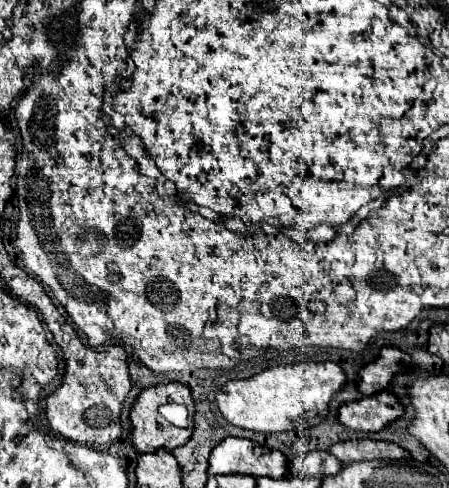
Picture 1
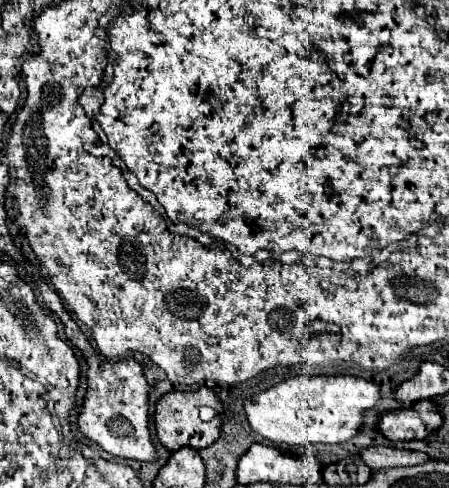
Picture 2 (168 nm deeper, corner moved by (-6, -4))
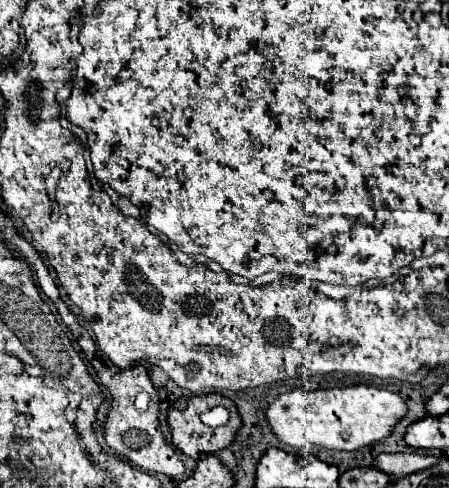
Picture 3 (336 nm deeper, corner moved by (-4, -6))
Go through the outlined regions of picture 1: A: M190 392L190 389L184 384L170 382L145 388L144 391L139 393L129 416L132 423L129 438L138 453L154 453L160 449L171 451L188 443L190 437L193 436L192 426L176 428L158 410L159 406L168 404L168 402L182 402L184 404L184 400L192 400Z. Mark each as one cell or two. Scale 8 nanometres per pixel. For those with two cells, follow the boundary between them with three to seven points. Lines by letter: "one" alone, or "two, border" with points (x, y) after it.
A: one

